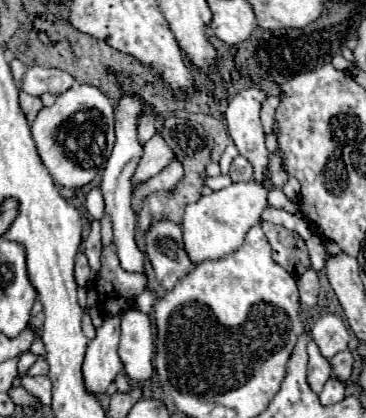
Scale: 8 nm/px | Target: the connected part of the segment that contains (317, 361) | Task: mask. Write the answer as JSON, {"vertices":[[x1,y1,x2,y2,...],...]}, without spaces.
{"vertices":[[309,340,309,344,307,344,307,354,309,354,309,376,307,376,307,380,309,380,309,386,319,394,323,390,325,382,331,378,333,368,331,368,331,362,321,356,321,352,319,352,317,344,313,344,313,340]]}

